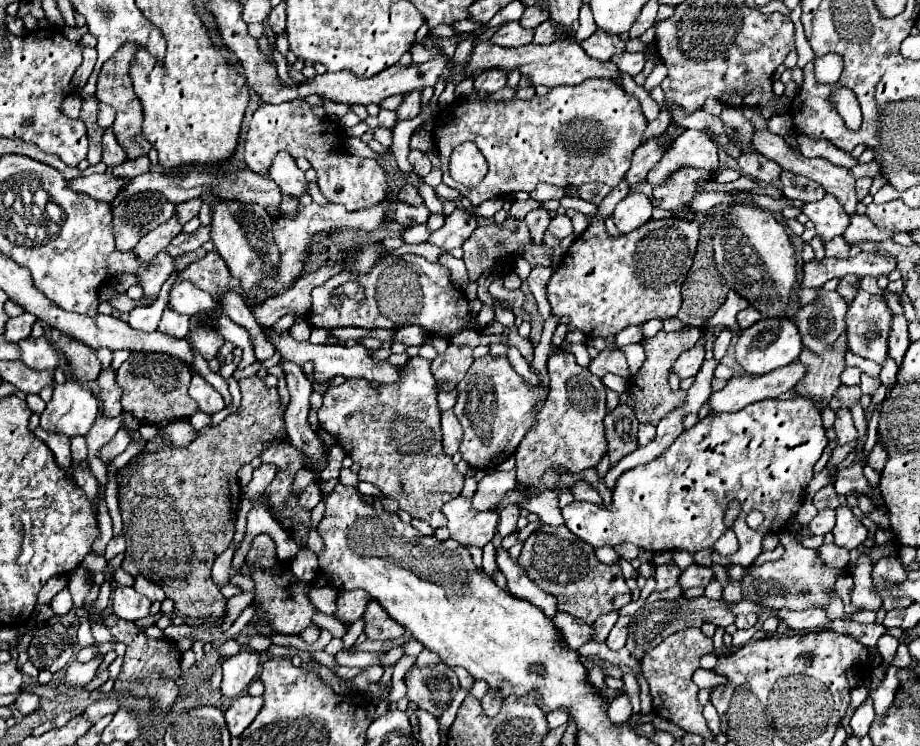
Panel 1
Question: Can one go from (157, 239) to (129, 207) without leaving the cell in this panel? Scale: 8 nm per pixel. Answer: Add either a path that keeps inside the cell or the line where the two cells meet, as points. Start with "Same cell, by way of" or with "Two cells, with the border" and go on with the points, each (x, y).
Two cells, with the border (135, 249), (136, 244), (138, 244), (144, 234), (155, 230), (161, 223), (167, 222), (175, 213)

